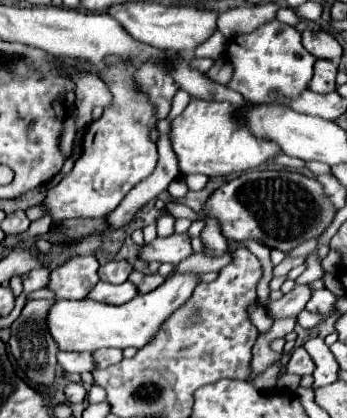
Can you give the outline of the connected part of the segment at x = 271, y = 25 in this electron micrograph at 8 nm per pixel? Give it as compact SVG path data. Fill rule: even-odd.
M269 21L253 33L229 39L227 57L235 67L229 87L239 91L251 105L279 105L279 101L271 95L273 91L281 91L281 95L285 97L297 97L303 89L307 89L307 83L313 77L315 57L301 45L301 33L295 27L285 25L281 21Z

